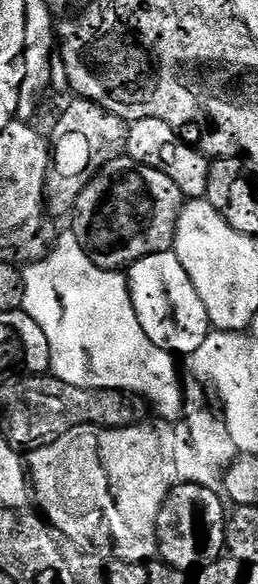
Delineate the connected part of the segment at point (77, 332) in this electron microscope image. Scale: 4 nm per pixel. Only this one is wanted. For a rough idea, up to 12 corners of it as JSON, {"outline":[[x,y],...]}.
{"outline":[[72,232],[22,270],[49,373],[186,410],[125,273]]}

